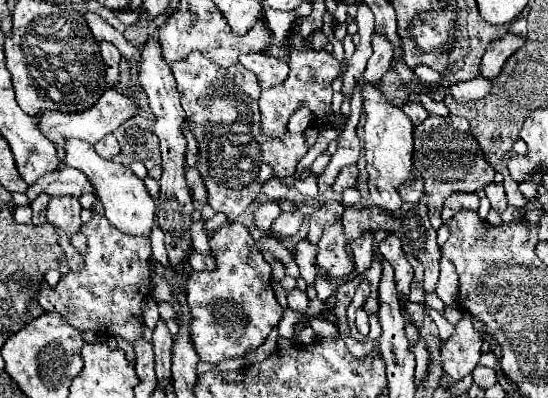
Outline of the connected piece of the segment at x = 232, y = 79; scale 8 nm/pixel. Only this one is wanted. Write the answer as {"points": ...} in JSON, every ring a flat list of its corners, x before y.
{"points":[[190,54,186,60,172,64,172,74,186,110,186,124,200,146,198,166,210,206,214,212,224,212,228,220,236,220,258,198,266,180,294,174,296,164,308,152,304,134,286,134,282,140,262,134,258,112,258,96,262,90,256,74,240,64,224,70,202,54]]}

